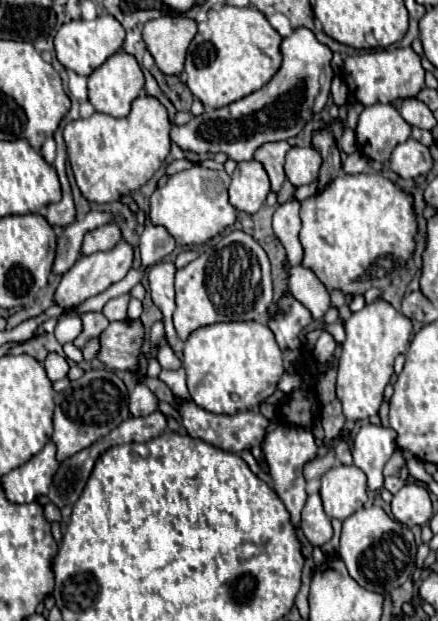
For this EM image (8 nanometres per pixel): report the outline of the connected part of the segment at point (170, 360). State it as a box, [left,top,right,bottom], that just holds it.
[157,346,181,370]

